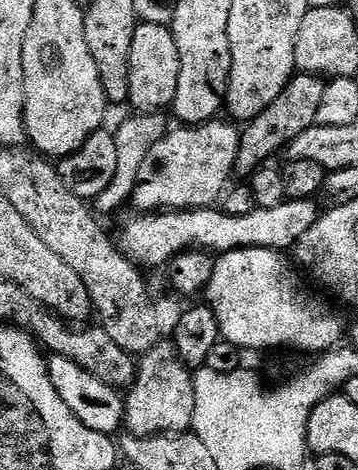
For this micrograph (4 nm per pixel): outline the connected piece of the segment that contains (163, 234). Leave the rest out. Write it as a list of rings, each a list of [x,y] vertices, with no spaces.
[[[285,199],[282,205],[274,205],[274,209],[262,209],[246,213],[246,217],[234,217],[228,215],[222,209],[168,209],[163,213],[136,213],[133,219],[128,219],[124,223],[124,228],[118,235],[118,246],[125,258],[139,265],[141,268],[160,267],[171,263],[172,256],[180,254],[189,249],[199,249],[209,253],[223,253],[225,251],[237,251],[247,247],[261,247],[281,253],[288,253],[295,248],[296,242],[315,225],[320,218],[321,208],[316,208],[317,200],[313,199]]]

